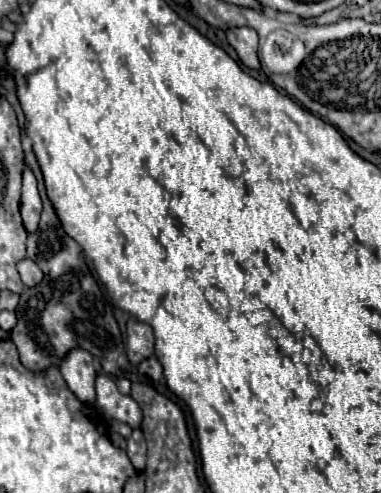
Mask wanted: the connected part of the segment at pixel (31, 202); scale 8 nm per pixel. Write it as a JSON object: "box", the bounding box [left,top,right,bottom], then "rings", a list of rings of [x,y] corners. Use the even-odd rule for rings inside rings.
{"box":[20,166,42,232],"rings":[[[28,166],[22,172],[22,202],[20,202],[20,210],[22,210],[22,222],[24,222],[26,232],[36,232],[40,212],[42,212],[42,200],[40,200],[38,188],[36,188],[36,176]]]}

